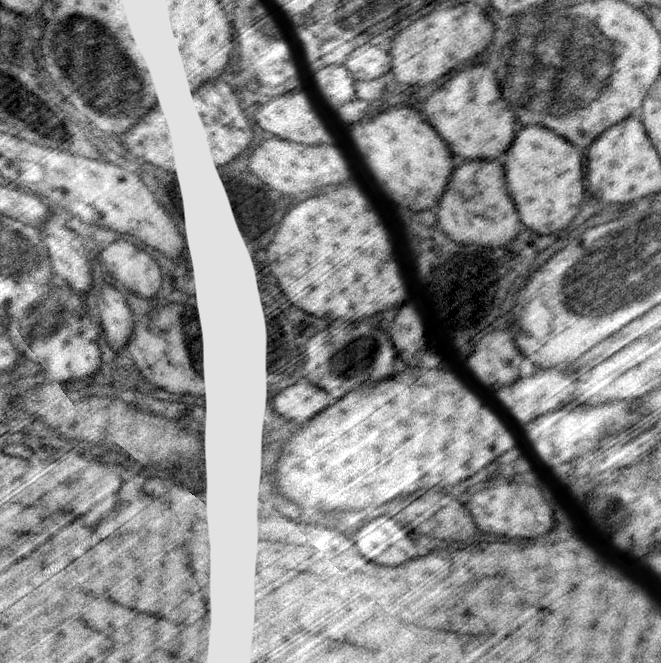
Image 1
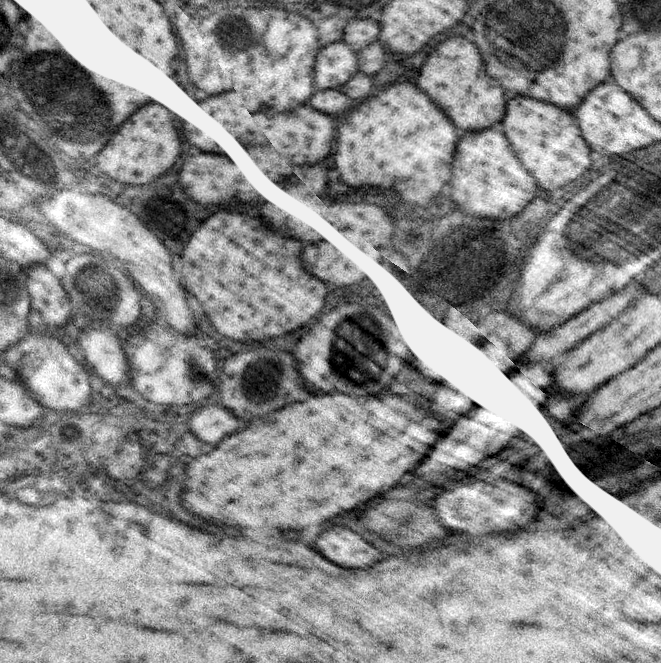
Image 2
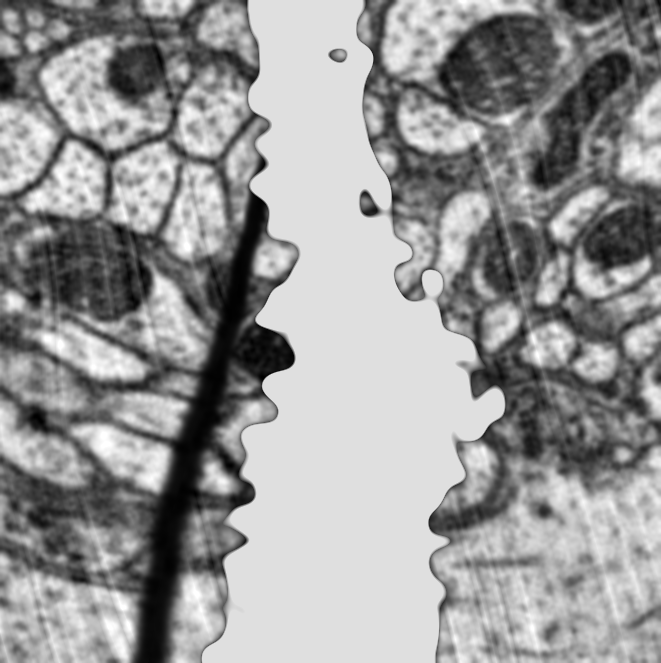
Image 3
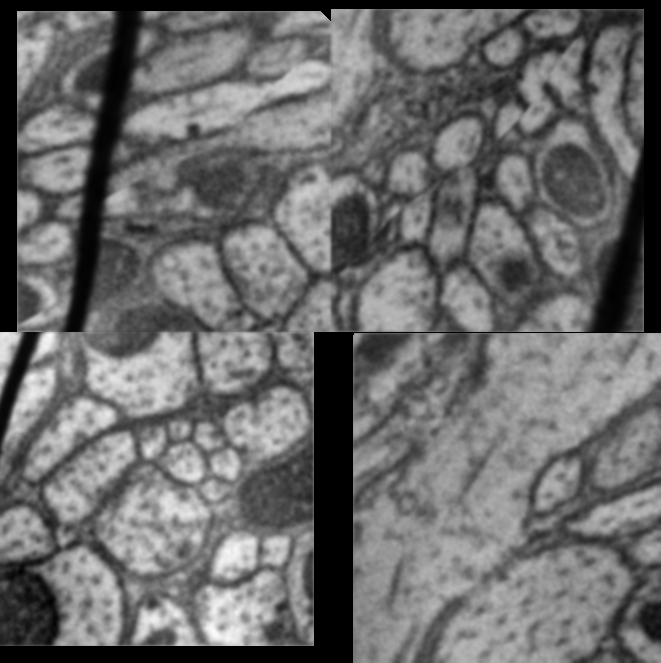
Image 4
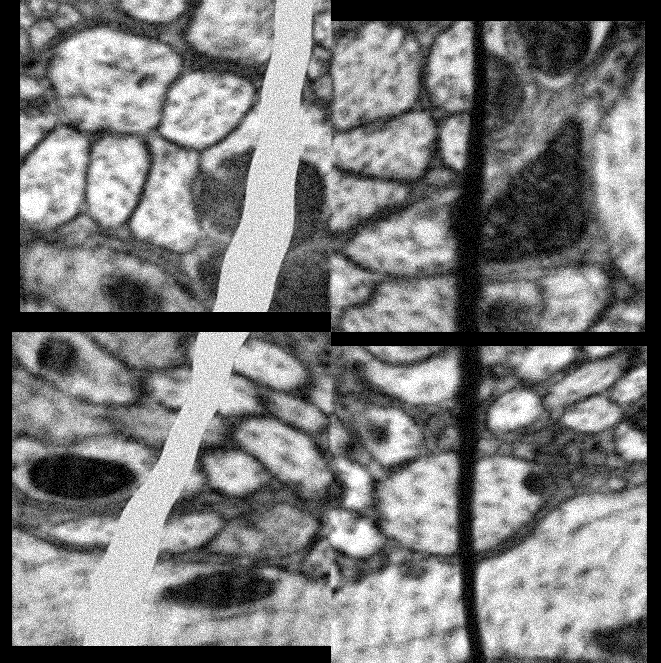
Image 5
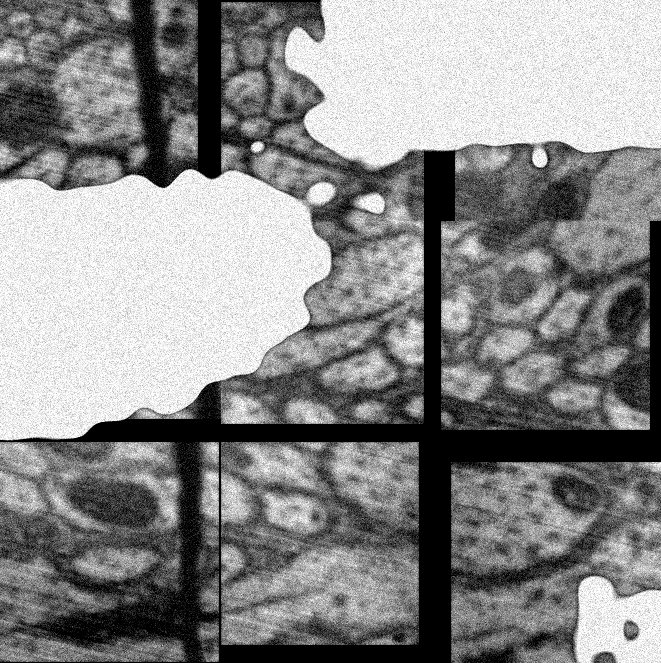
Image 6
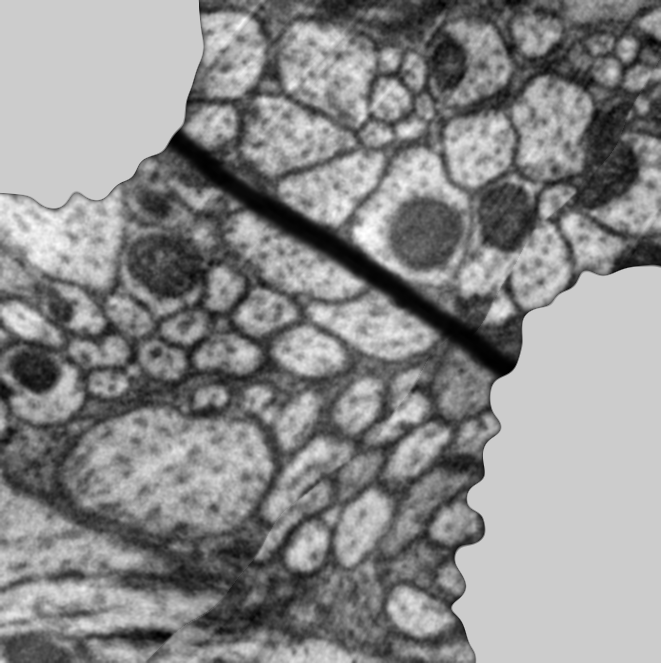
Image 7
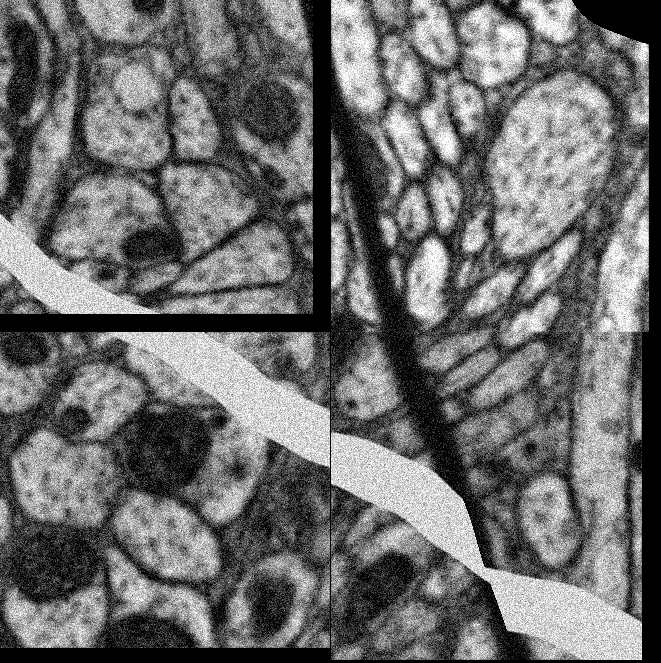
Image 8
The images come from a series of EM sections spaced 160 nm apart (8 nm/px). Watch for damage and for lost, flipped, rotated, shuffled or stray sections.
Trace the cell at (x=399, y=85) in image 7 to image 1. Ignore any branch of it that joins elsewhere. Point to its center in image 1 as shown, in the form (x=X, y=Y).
(x=331, y=86)

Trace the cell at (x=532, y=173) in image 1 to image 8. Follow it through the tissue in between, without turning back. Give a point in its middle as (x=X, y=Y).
(x=164, y=538)

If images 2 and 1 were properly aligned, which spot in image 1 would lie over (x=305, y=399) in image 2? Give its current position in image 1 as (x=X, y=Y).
(x=387, y=383)

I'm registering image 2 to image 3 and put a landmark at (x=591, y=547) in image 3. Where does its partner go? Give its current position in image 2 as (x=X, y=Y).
(x=78, y=569)

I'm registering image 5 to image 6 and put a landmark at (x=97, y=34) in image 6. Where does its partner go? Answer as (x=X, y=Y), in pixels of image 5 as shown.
(x=102, y=33)

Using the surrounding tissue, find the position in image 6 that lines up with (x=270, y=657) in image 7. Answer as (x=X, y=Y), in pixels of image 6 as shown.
(x=377, y=621)

